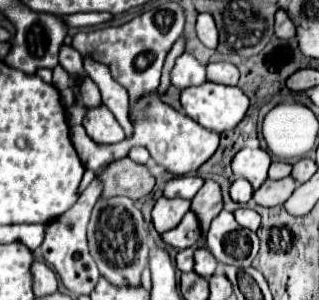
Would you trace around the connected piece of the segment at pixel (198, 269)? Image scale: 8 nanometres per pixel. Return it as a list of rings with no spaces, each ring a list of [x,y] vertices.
[[[200,246],[194,250],[194,260],[196,260],[196,264],[194,264],[196,274],[200,274],[202,278],[210,278],[214,274],[216,260],[214,260],[214,256],[210,256],[210,250],[206,246]]]

